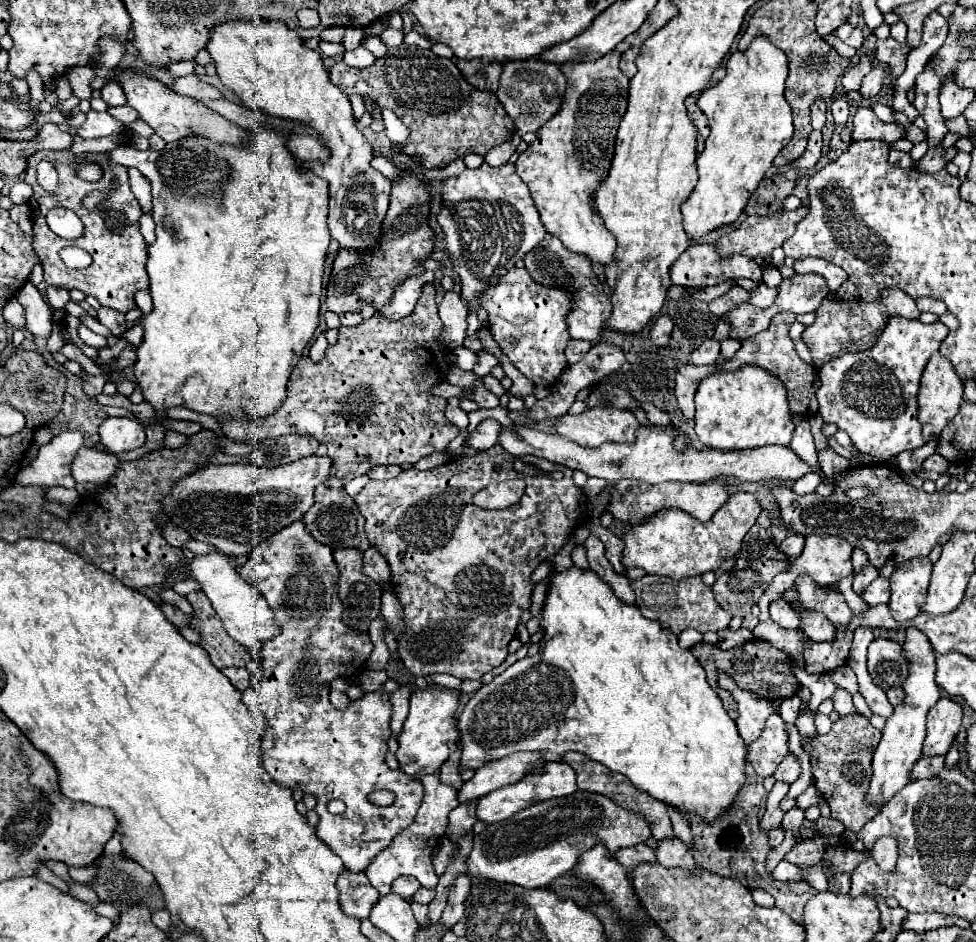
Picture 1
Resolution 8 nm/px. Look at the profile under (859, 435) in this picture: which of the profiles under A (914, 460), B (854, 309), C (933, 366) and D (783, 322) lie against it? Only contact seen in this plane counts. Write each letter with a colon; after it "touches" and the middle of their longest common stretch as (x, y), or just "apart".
A: touches (910, 450)
B: touches (873, 343)
C: touches (917, 397)
D: touches (817, 389)

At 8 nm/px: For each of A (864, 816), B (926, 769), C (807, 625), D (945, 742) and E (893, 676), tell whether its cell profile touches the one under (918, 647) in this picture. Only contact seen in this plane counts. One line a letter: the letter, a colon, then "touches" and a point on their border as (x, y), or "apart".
A: touches (872, 772)
B: touches (912, 768)
C: apart
D: touches (925, 725)
E: touches (905, 662)

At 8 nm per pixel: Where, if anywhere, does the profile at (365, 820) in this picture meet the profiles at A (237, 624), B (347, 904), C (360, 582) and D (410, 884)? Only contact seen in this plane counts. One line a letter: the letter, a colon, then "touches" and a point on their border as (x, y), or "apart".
A: touches (266, 603)
B: touches (355, 872)
C: touches (341, 601)
D: apart

